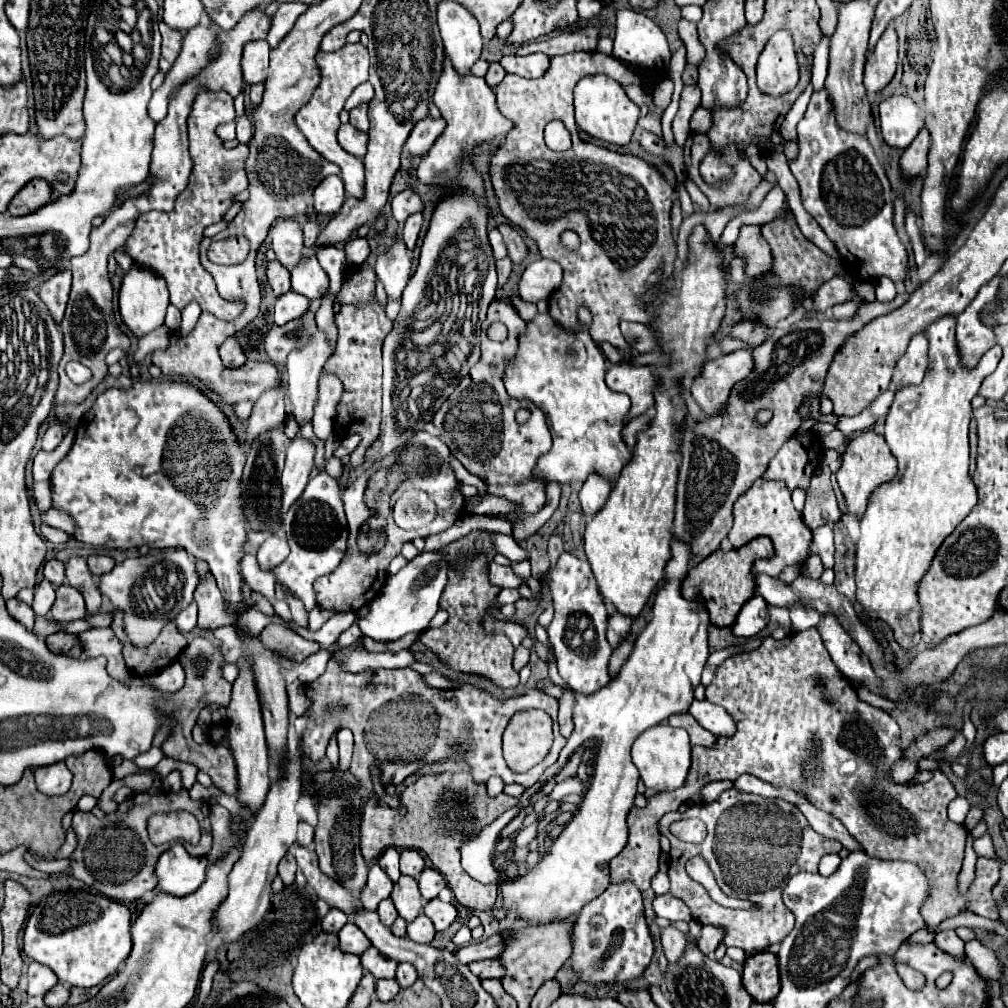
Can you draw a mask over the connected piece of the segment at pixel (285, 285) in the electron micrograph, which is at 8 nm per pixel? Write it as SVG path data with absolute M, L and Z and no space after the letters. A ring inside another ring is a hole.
M277 260L267 264L267 280L275 292L275 296L283 296L285 292L291 290L291 282L289 282L289 270L279 264Z

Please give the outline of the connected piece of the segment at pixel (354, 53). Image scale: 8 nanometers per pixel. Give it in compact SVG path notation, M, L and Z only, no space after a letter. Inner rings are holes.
M345 44L337 52L319 52L317 54L317 66L321 68L321 84L317 86L313 98L309 104L305 104L297 116L295 122L303 136L309 140L311 148L323 156L325 160L337 164L341 168L341 178L345 182L345 194L363 198L365 196L365 180L363 180L363 160L355 158L353 154L345 152L337 142L337 130L339 130L339 112L343 110L347 98L355 90L355 86L367 82L367 70L369 70L369 52L367 48L359 44Z

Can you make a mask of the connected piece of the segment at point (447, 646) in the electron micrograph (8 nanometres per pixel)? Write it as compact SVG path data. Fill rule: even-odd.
M479 554L475 558L463 558L461 562L451 564L447 572L447 590L443 590L443 596L439 600L439 608L447 610L449 618L447 622L437 630L425 630L421 632L419 640L433 652L437 658L451 670L465 672L465 674L477 674L489 678L499 688L515 688L519 684L519 674L513 670L513 644L509 638L501 632L487 632L483 628L483 620L491 616L489 612L501 610L501 604L497 602L497 596L501 588L493 586L487 578L489 574L489 560L485 554Z

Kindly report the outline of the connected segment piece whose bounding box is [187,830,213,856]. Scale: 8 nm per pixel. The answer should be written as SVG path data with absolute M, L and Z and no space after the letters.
M203 830L203 834L201 834L201 842L197 844L197 846L187 846L187 850L193 854L193 856L207 856L209 852L211 852L211 834L205 834L205 830Z

